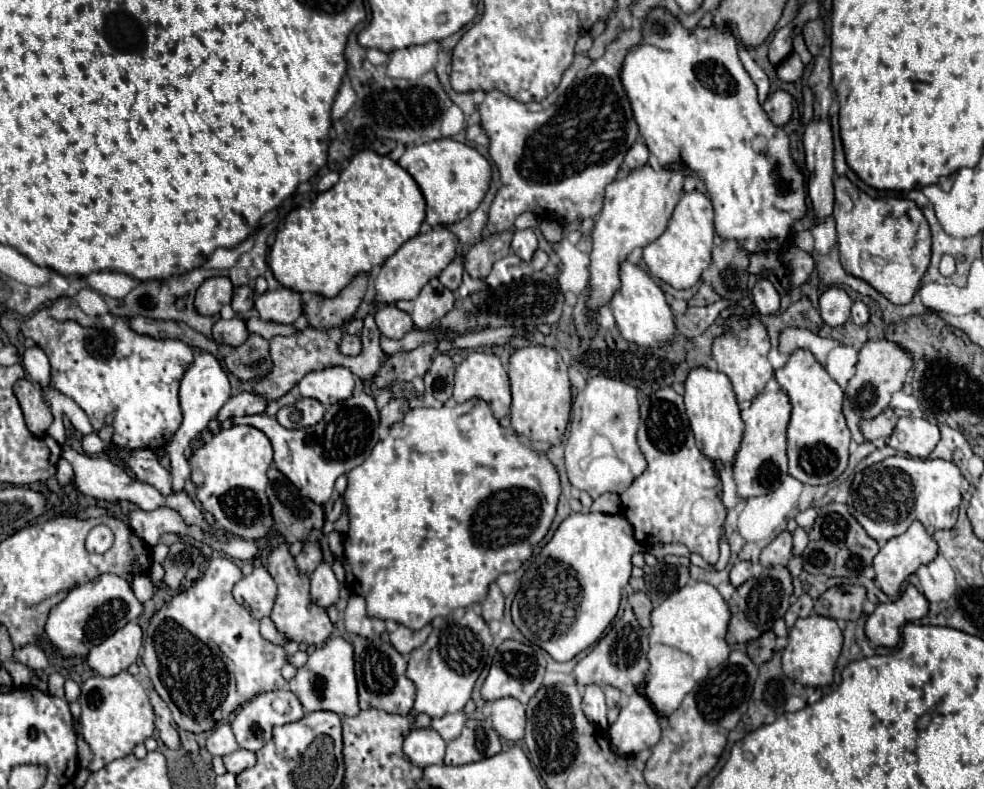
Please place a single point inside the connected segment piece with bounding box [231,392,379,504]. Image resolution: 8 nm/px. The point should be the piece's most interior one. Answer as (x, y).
(332, 444)

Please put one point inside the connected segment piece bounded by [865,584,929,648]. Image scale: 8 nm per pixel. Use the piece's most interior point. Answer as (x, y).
(882, 627)

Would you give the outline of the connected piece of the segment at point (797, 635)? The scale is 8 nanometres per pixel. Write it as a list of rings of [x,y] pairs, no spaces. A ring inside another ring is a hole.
[[[819,614],[799,618],[789,630],[789,642],[783,650],[785,674],[791,680],[801,682],[803,686],[829,686],[833,682],[833,670],[842,650],[843,640],[842,629],[833,618]]]

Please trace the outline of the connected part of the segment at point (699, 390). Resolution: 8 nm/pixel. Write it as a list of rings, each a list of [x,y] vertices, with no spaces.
[[[707,366],[691,368],[685,380],[685,410],[699,450],[719,466],[731,464],[743,438],[743,420],[729,378],[719,370],[709,370]]]

